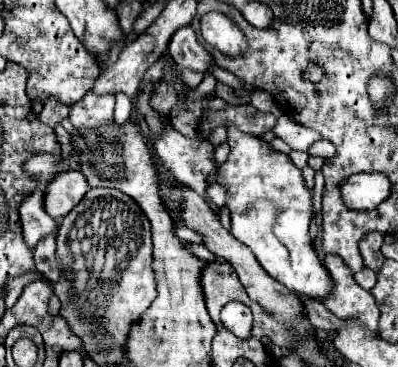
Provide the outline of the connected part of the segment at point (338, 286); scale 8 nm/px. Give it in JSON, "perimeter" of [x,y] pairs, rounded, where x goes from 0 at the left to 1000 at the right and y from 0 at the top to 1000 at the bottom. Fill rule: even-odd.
{"perimeter":[[[822,698],[817,730],[837,757],[837,790],[812,812],[812,828],[847,866],[907,866],[927,888],[927,899],[947,905],[952,839],[937,801],[917,785],[902,785],[902,774],[887,763],[887,741],[862,719],[857,703]]]}

